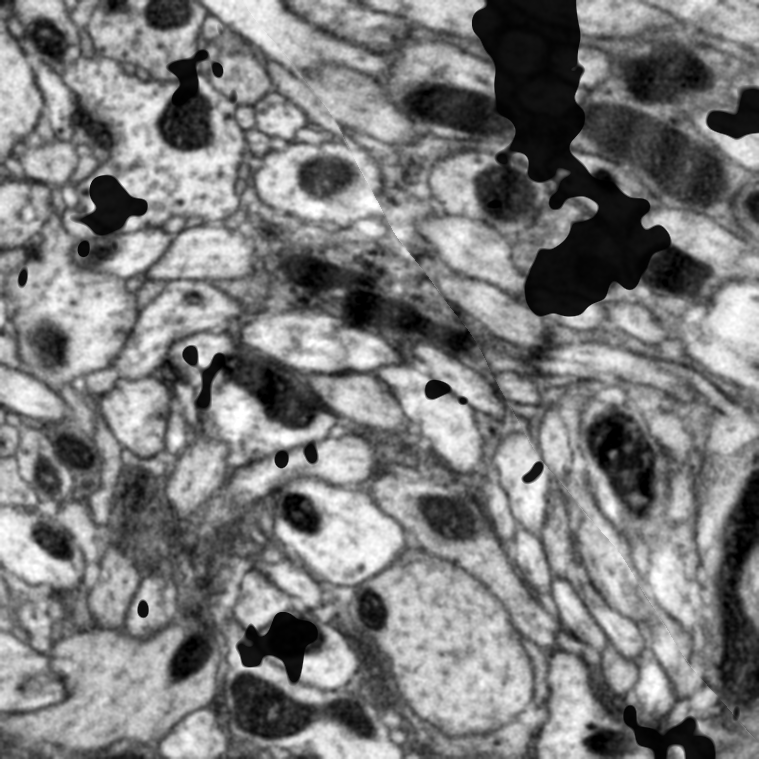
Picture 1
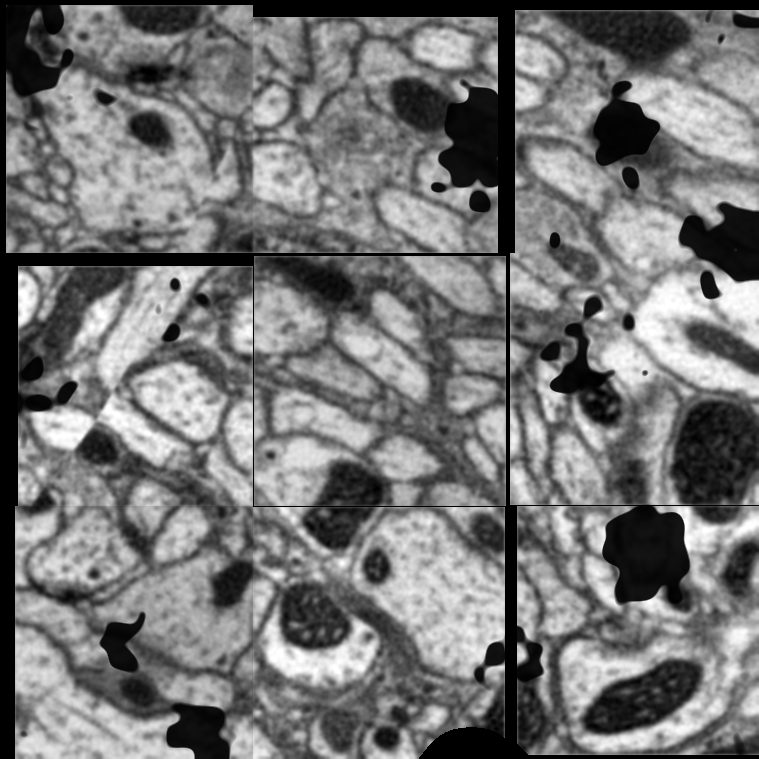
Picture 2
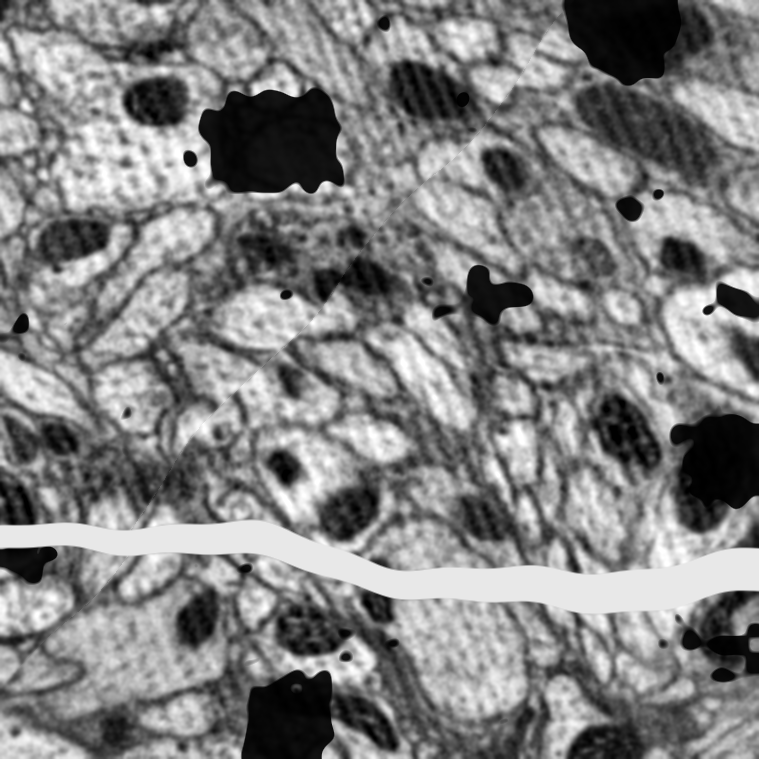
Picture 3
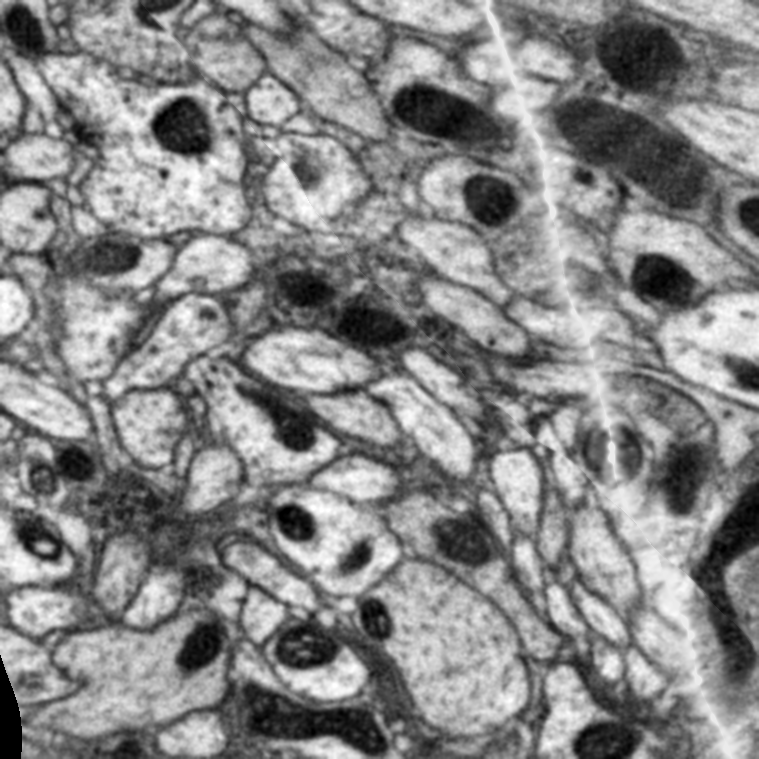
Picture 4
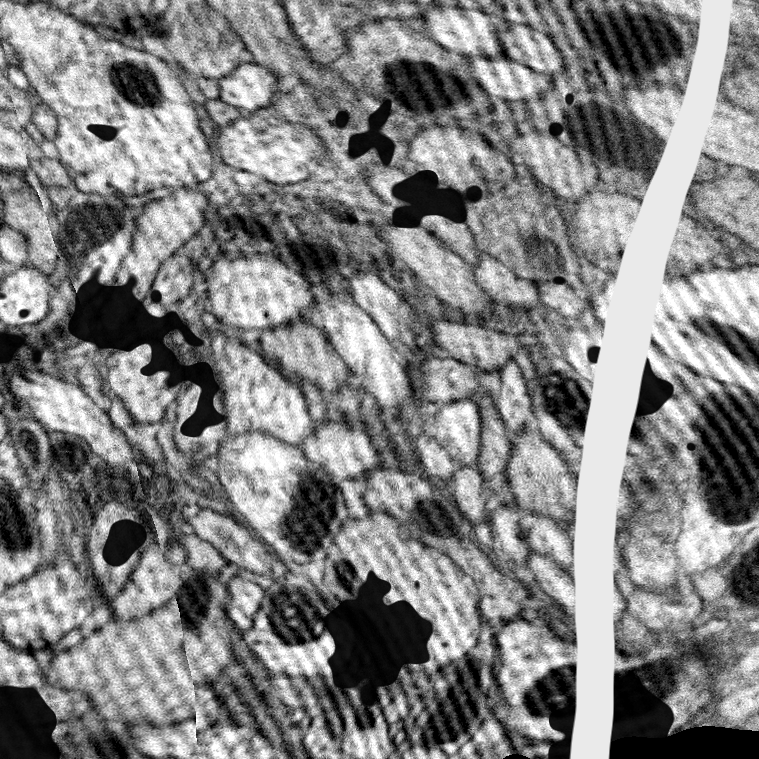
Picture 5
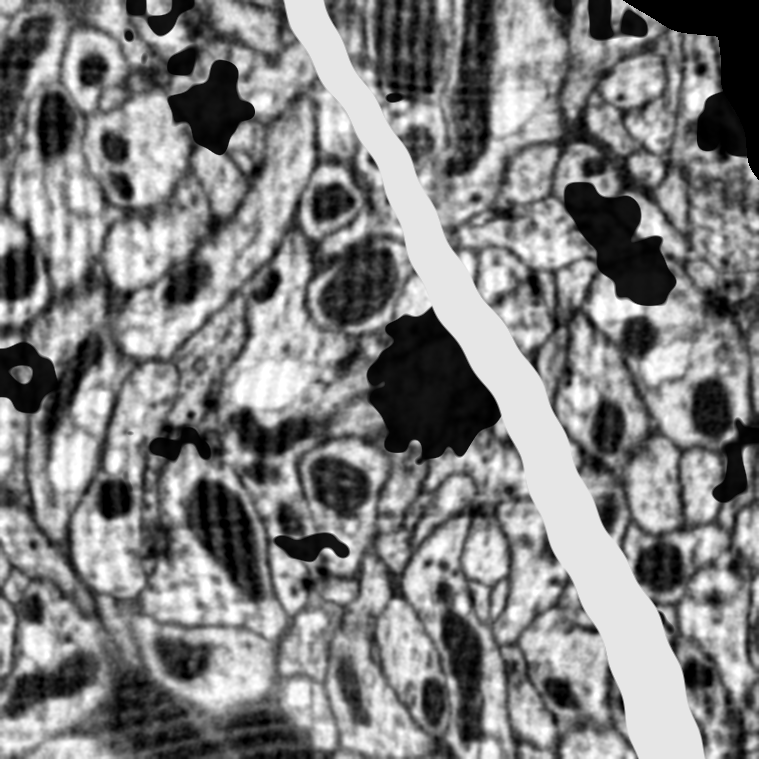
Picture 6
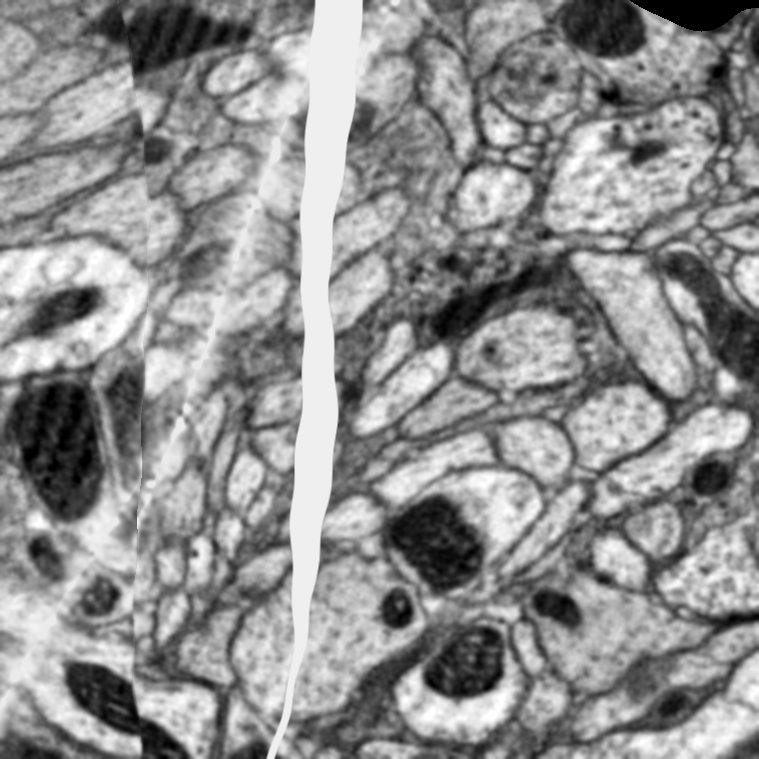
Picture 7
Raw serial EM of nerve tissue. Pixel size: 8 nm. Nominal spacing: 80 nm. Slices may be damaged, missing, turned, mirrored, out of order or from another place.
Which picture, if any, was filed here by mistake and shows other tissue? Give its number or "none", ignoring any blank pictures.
6

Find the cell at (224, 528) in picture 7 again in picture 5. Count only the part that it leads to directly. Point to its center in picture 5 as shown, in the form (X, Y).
(467, 487)

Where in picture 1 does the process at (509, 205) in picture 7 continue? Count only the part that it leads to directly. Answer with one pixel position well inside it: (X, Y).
(329, 183)

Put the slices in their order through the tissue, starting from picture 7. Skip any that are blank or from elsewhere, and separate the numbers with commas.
7, 2, 5, 3, 4, 1

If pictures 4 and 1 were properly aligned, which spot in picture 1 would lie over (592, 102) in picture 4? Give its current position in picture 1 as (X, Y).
(603, 103)

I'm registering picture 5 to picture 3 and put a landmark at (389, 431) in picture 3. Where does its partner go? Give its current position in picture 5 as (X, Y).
(339, 436)

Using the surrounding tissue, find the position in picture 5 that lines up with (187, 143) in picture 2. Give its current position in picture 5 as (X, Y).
(166, 99)

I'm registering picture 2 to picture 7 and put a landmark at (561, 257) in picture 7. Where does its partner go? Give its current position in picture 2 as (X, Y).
(216, 225)

